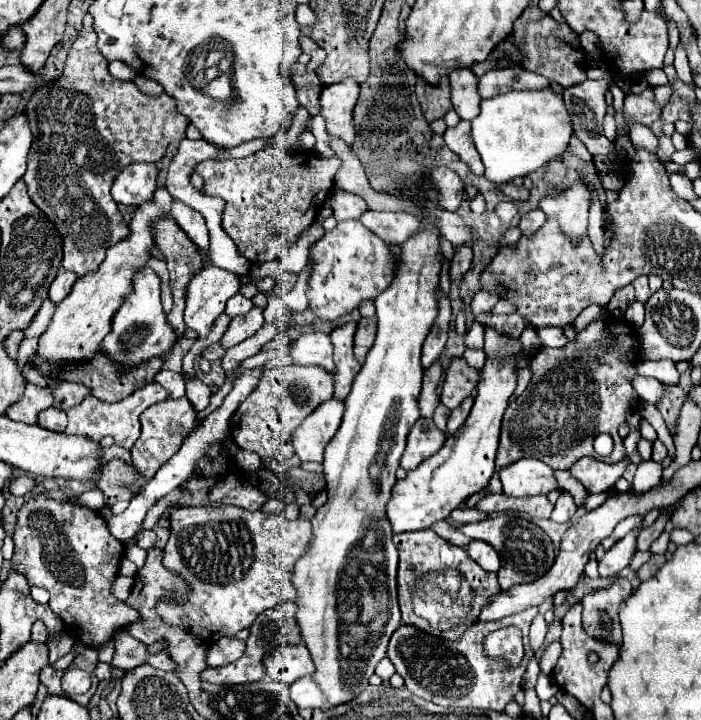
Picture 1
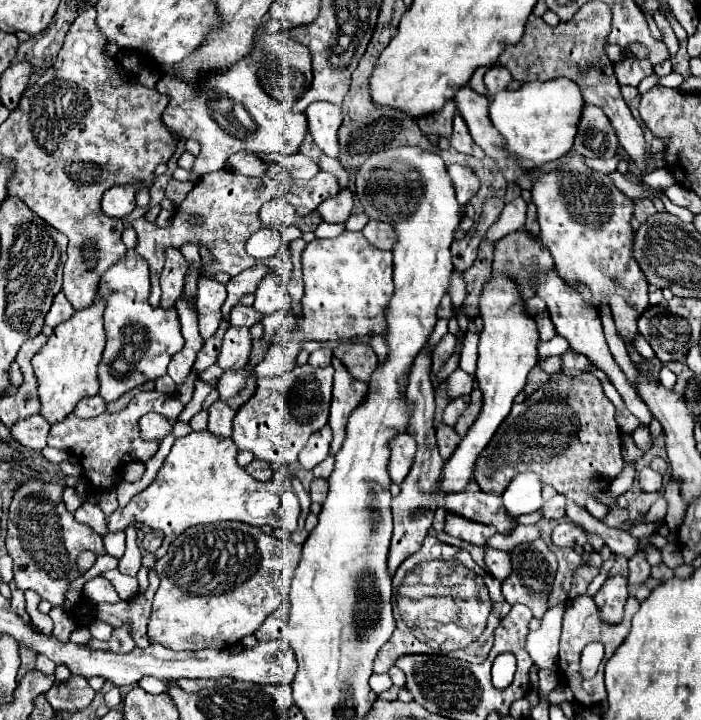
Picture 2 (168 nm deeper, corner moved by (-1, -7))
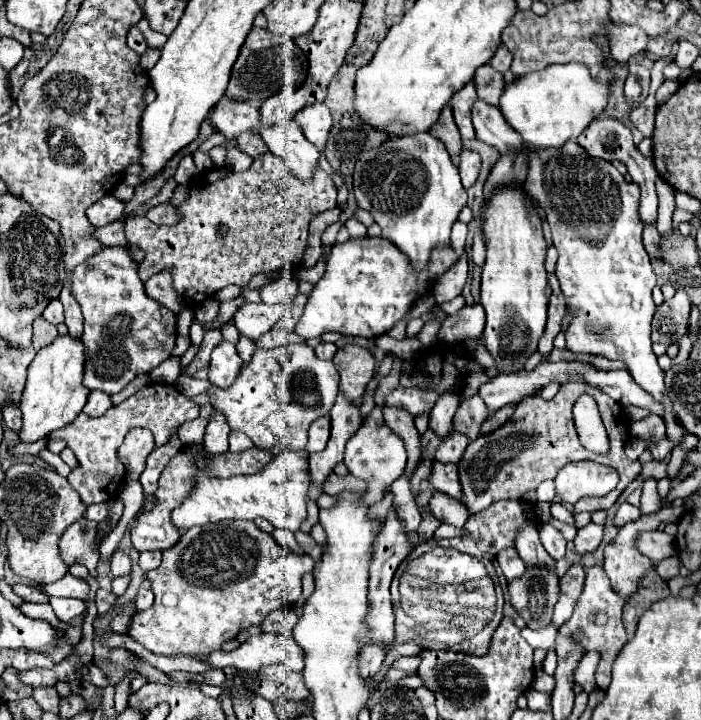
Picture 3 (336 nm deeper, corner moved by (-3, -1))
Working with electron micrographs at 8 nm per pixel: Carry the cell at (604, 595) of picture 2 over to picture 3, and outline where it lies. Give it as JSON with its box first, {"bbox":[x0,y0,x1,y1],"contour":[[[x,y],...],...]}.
{"bbox":[605,506,683,596],"contour":[[[663,506],[661,512],[657,512],[657,514],[653,514],[653,516],[641,516],[639,520],[623,526],[623,528],[617,532],[617,536],[605,546],[605,570],[607,570],[607,576],[611,578],[611,586],[615,586],[615,590],[619,590],[619,592],[625,594],[625,596],[631,596],[631,594],[637,590],[641,578],[653,570],[653,562],[651,562],[647,556],[643,556],[643,554],[637,550],[637,546],[635,546],[639,532],[657,530],[661,522],[677,522],[677,520],[681,518],[681,512],[683,512],[683,508]]]}

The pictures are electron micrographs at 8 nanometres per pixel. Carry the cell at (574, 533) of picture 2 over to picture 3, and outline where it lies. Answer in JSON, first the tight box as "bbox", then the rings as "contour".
{"bbox":[539,524,567,560],"contour":[[[541,524],[539,526],[539,538],[541,538],[541,544],[551,558],[559,560],[565,556],[565,544],[567,542],[557,528],[553,528],[551,524]]]}

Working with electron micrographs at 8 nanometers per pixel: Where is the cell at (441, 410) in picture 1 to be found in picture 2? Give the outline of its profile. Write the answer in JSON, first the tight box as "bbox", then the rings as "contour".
{"bbox":[437,422,459,458],"contour":[[[441,422],[437,426],[437,444],[439,444],[439,452],[441,452],[441,458],[449,458],[453,454],[453,448],[457,444],[459,436],[455,434],[455,430],[451,426],[447,426],[445,422]]]}

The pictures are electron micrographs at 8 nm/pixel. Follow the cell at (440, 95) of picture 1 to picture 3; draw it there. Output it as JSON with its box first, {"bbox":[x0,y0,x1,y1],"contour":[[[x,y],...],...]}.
{"bbox":[429,106,463,154],"contour":[[[445,106],[445,108],[441,110],[441,116],[439,116],[439,120],[435,122],[435,126],[429,130],[429,134],[433,134],[435,138],[443,140],[443,144],[447,146],[447,152],[449,152],[449,154],[459,154],[461,148],[463,148],[459,130],[457,130],[455,120],[453,120],[451,106]]]}

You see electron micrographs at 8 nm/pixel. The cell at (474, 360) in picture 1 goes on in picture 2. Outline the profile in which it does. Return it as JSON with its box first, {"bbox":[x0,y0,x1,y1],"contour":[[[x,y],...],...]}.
{"bbox":[447,368,473,398],"contour":[[[457,368],[449,378],[447,378],[447,392],[449,392],[449,398],[453,396],[463,396],[463,394],[471,394],[473,390],[473,376],[463,372],[461,368]]]}

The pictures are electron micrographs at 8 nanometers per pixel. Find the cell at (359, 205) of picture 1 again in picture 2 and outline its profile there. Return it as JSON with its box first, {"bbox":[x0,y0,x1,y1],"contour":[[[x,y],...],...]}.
{"bbox":[345,214,369,230],"contour":[[[351,214],[345,222],[345,228],[347,230],[363,230],[363,226],[369,222],[369,216],[367,214]]]}

